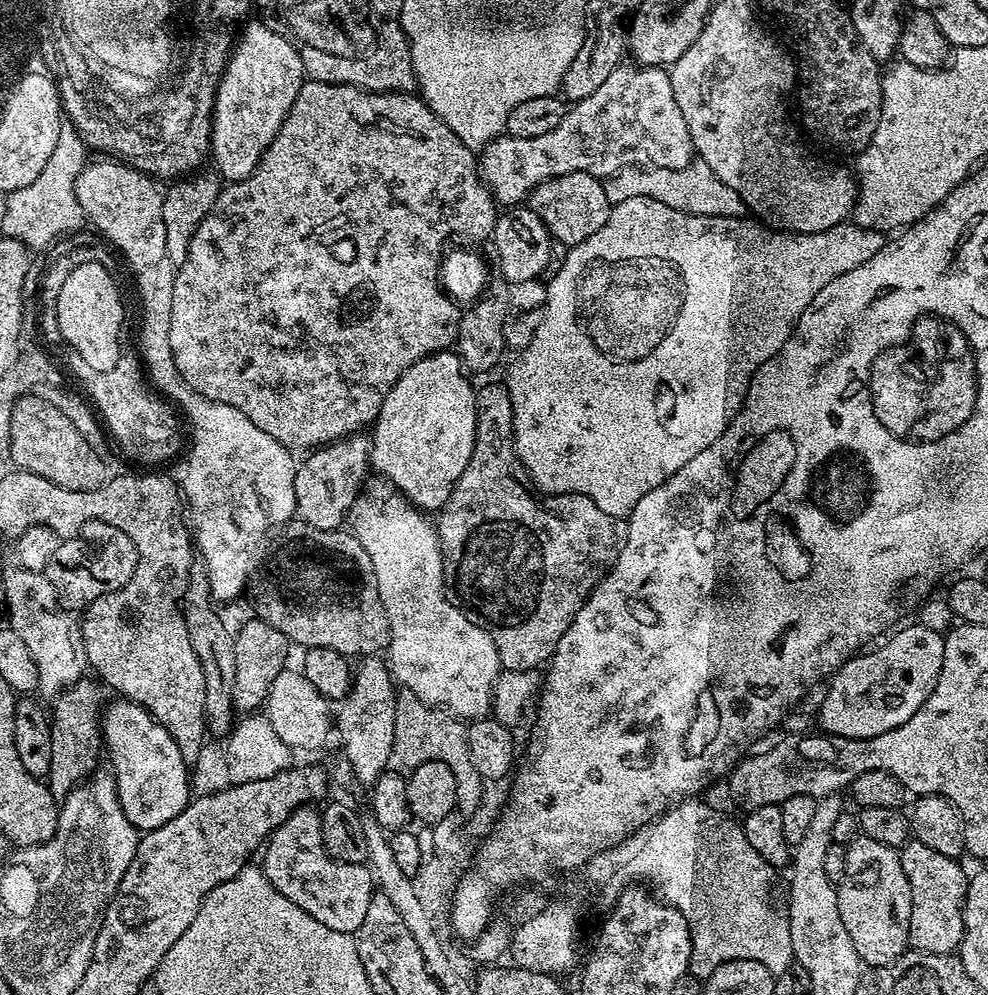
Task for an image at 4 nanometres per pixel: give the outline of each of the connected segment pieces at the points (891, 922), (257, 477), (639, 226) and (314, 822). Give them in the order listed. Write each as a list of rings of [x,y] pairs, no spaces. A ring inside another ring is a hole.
[[[858,834],[846,845],[845,858],[845,877],[836,890],[842,926],[846,926],[846,934],[858,950],[861,965],[874,969],[893,964],[910,948],[912,887],[902,874],[899,851]]]
[[[139,321],[138,332],[138,355],[146,369],[147,379],[161,397],[169,401],[177,400],[181,408],[179,411],[184,411],[192,423],[192,449],[184,464],[184,477],[179,477],[178,484],[186,497],[186,512],[194,529],[194,548],[206,566],[213,601],[236,600],[240,591],[249,587],[258,561],[265,555],[264,543],[275,534],[276,528],[293,519],[296,510],[294,478],[298,467],[297,457],[292,457],[295,455],[282,446],[282,442],[270,438],[266,430],[258,430],[258,426],[254,426],[246,414],[234,410],[234,406],[206,399],[180,378],[180,372],[174,366],[174,354],[170,350],[170,324],[145,324]]]
[[[649,196],[626,198],[626,202],[614,204],[602,230],[590,234],[586,242],[578,242],[565,251],[561,269],[547,281],[548,293],[542,322],[538,322],[538,330],[534,330],[534,338],[530,338],[528,345],[515,353],[516,361],[508,368],[506,387],[514,406],[512,438],[516,442],[516,453],[524,463],[529,477],[540,476],[540,483],[536,488],[541,484],[548,484],[548,490],[580,488],[578,494],[590,498],[601,510],[606,510],[606,514],[627,517],[634,510],[638,498],[642,498],[642,494],[650,494],[654,486],[662,486],[666,478],[682,470],[682,466],[686,466],[686,462],[690,462],[694,454],[702,454],[702,450],[706,450],[706,446],[710,446],[714,438],[721,436],[726,426],[735,418],[748,397],[753,374],[768,361],[771,353],[782,350],[782,346],[792,336],[798,318],[806,310],[806,306],[810,306],[812,298],[809,295],[810,288],[807,288],[808,272],[804,267],[809,264],[816,271],[814,284],[816,288],[821,288],[826,286],[826,282],[846,274],[846,270],[854,270],[854,266],[862,266],[868,259],[874,258],[874,254],[882,250],[884,243],[884,232],[864,228],[855,222],[845,222],[825,232],[786,232],[773,230],[752,218],[686,214]],[[696,252],[720,252],[720,268],[709,270],[708,284],[701,288],[699,278],[692,276],[692,272],[700,268],[700,256]],[[692,364],[700,368],[701,376],[692,376]],[[667,396],[668,404],[656,404]],[[548,416],[556,416],[556,420],[552,420],[552,428],[556,428],[556,432],[548,432]]]
[[[305,806],[292,812],[265,843],[262,871],[283,897],[305,910],[316,922],[330,930],[353,935],[366,918],[376,894],[376,881],[365,863],[343,863],[329,856],[323,842],[321,822],[319,811],[313,807]]]

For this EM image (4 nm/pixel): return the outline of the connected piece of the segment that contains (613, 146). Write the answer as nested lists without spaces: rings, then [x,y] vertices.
[[[624,62],[604,77],[594,94],[575,101],[554,130],[538,138],[501,134],[484,145],[478,163],[497,205],[516,206],[527,201],[543,180],[555,176],[585,172],[607,178],[633,166],[678,170],[693,159],[690,130],[674,102],[668,72]]]

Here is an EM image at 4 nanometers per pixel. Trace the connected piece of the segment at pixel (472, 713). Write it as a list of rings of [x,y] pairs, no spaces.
[[[379,483],[372,489],[369,487],[357,499],[350,528],[370,556],[374,578],[378,578],[376,589],[390,618],[392,637],[386,649],[386,663],[395,683],[422,698],[427,704],[435,704],[465,722],[487,717],[492,706],[492,691],[496,689],[496,680],[502,671],[498,650],[482,626],[474,626],[474,622],[470,622],[470,618],[466,618],[460,608],[455,608],[448,601],[437,525],[433,521],[431,524],[424,517],[427,515],[409,502],[407,495],[397,492],[394,485]]]

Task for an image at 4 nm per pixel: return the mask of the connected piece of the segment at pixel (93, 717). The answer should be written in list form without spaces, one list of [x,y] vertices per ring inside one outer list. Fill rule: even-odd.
[[[82,678],[61,692],[50,708],[50,768],[44,777],[52,796],[63,801],[82,781],[97,769],[99,756],[102,756],[102,694],[88,678]]]

